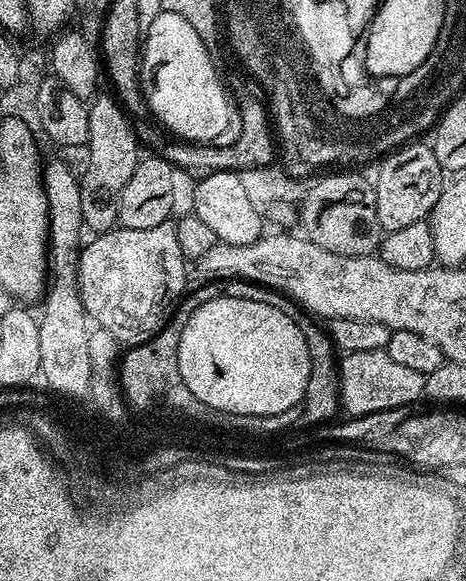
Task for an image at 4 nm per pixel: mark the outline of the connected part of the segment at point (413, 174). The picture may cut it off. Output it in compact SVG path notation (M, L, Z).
M408 142L402 148L396 148L390 156L384 156L378 161L374 169L377 218L384 233L402 230L412 222L427 220L433 206L437 206L437 198L441 198L443 193L445 173L437 162L434 147L430 143L417 143L419 142Z

